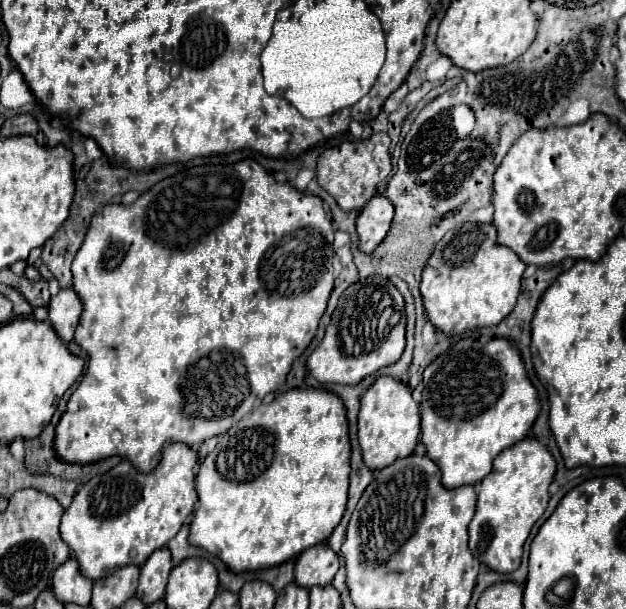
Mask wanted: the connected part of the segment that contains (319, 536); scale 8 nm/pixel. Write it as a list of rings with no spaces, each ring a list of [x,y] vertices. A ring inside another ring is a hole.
[[[290,389],[270,403],[262,403],[254,413],[246,415],[230,433],[222,435],[216,449],[208,453],[204,463],[198,469],[196,475],[196,493],[198,493],[198,505],[194,509],[194,519],[190,523],[190,545],[202,547],[208,553],[216,555],[222,559],[230,571],[234,573],[244,573],[244,571],[258,571],[258,569],[268,569],[280,563],[286,563],[290,559],[296,559],[304,549],[324,543],[338,521],[342,519],[342,513],[346,509],[346,497],[348,497],[348,481],[346,477],[350,475],[350,439],[348,439],[348,421],[346,421],[346,409],[344,403],[338,395],[326,391],[326,389]]]

